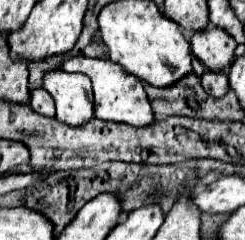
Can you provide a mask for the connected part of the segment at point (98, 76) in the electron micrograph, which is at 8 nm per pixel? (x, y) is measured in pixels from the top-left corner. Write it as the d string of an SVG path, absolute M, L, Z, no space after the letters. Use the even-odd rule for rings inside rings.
M74 56L62 64L62 70L82 72L92 80L94 88L94 116L104 122L124 122L134 128L144 128L154 124L154 114L150 102L146 98L144 86L134 76L128 76L118 64L112 60L94 60L86 56Z

